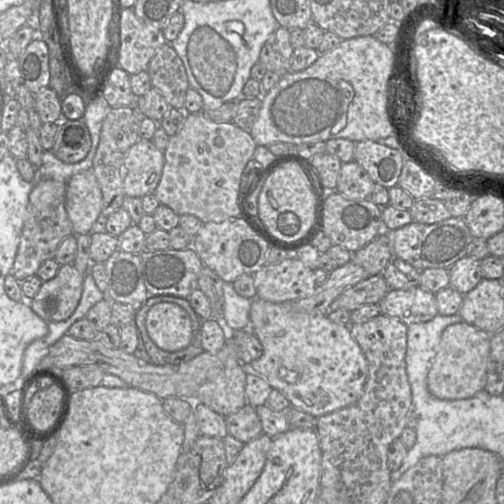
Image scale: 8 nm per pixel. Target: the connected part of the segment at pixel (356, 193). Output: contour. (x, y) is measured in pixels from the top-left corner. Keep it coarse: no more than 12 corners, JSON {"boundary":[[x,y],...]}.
{"boundary":[[356,161],[342,164],[336,191],[370,198],[375,182]]}

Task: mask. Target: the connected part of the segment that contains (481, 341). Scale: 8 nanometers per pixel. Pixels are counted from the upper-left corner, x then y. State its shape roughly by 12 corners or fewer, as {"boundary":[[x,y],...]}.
{"boundary":[[447,326],[427,376],[431,395],[484,389],[491,334]]}

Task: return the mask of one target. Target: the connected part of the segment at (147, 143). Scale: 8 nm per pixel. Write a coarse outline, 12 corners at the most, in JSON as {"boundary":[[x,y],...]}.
{"boundary":[[139,139],[123,162],[125,196],[154,193],[164,151]]}

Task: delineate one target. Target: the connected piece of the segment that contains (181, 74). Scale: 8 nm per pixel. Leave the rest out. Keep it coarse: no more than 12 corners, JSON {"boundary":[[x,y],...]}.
{"boundary":[[170,43],[147,70],[151,85],[171,108],[183,110],[190,88]]}

